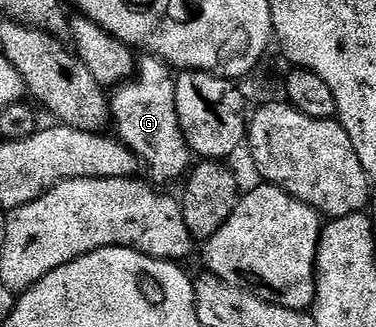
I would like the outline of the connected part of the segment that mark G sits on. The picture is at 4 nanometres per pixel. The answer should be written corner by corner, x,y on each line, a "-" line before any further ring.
146,54
137,61
134,79
127,80
110,96
112,128
117,139
136,153
144,168
150,171
149,179
158,186
181,181
192,164
190,143
184,138
176,114
175,79
170,65

